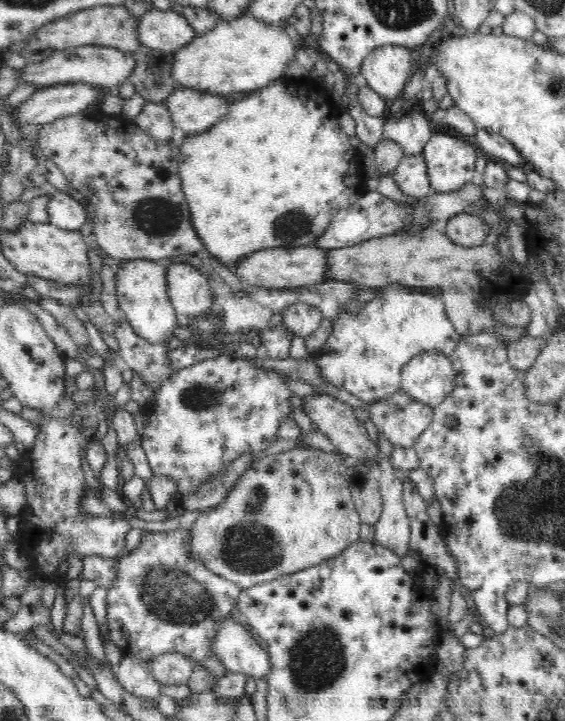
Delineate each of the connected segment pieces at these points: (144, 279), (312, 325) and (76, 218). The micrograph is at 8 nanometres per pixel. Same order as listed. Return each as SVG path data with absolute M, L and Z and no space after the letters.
M134 259L122 263L116 273L115 291L127 322L132 325L138 335L152 344L165 343L174 336L172 331L178 326L177 313L167 293L168 264L168 259L160 261Z
M304 302L284 306L280 311L280 316L282 317L283 325L291 333L300 335L303 338L310 336L314 330L318 329L325 318L318 307Z
M55 193L47 203L49 223L64 230L78 231L86 222L85 205L63 193Z

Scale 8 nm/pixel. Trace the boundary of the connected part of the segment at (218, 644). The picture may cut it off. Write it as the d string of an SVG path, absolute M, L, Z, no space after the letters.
M231 616L218 622L212 649L227 671L244 674L254 681L269 678L268 651L256 643L253 631L244 629Z

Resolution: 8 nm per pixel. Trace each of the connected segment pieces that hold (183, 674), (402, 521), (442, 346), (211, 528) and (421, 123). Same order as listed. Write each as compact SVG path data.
M161 654L148 662L150 670L160 685L187 685L195 664L181 654Z
M383 456L378 466L382 470L379 493L383 500L383 510L375 525L374 542L393 550L401 559L409 554L412 523L404 508L403 481L396 478L395 469L388 458Z
M388 284L384 287L384 292L371 301L362 303L357 314L345 309L332 319L330 338L314 353L314 356L323 380L354 394L363 402L374 403L401 391L402 367L414 356L436 350L450 357L461 338L462 335L456 332L447 317L445 304L440 297L430 297L420 288Z
M296 447L256 461L218 506L201 512L192 524L190 557L242 589L333 558L360 540L362 522L351 497L348 471L337 454L312 447Z
M420 103L408 107L407 114L399 119L386 118L382 139L400 144L405 154L420 154L434 132L434 126L420 109Z

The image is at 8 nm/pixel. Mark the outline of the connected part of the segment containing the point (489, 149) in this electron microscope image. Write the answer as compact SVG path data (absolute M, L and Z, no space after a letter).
M476 126L474 138L468 138L466 142L468 144L478 144L480 150L484 154L488 154L488 158L498 158L498 160L501 160L507 166L522 166L525 168L522 153L508 139L500 137L494 132L486 132Z

